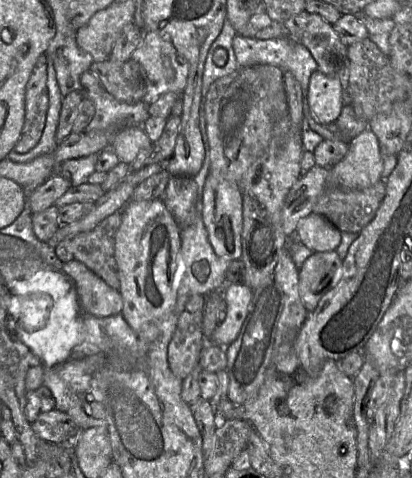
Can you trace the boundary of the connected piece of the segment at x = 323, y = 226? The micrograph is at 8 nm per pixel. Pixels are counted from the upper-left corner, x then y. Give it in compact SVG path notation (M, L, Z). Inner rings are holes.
M311 213L296 229L297 240L314 252L334 251L341 241L341 232L323 215Z

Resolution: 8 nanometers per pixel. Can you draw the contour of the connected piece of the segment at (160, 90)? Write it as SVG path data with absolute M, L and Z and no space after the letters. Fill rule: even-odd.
M146 32L133 51L130 60L140 63L146 72L147 89L143 100L148 106L165 93L177 92L183 94L187 83L188 62L185 57L176 50L168 37L164 37L157 32ZM167 68L173 68L175 71L175 77L172 80L165 78L164 69Z

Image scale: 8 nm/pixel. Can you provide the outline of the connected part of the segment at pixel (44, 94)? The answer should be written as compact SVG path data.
M47 54L37 60L26 85L25 118L21 135L13 150L25 153L39 141L48 109Z

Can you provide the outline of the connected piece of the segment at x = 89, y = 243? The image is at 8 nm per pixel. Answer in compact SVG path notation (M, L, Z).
M122 211L103 219L94 229L60 242L55 254L63 263L76 260L86 265L113 289L120 289L115 260L115 237L121 225Z

